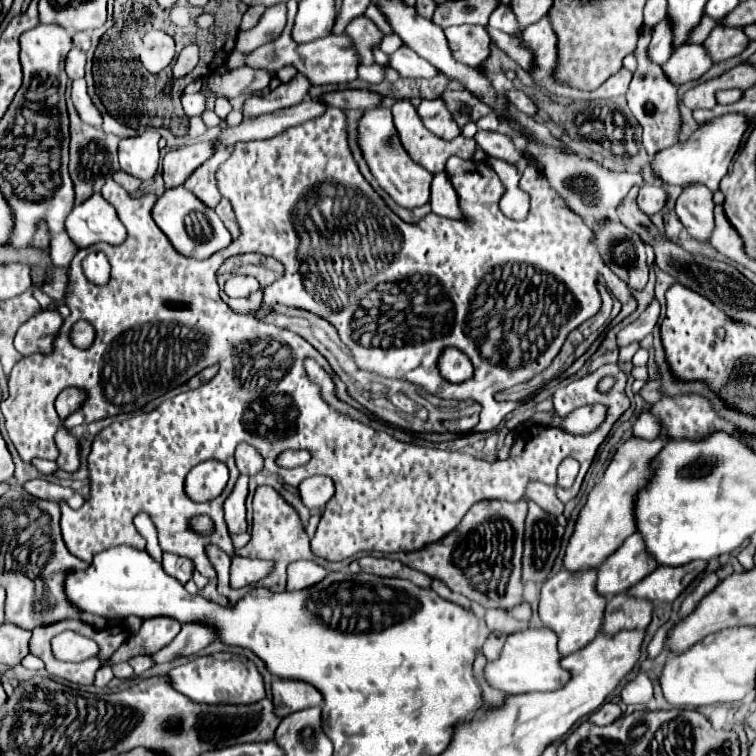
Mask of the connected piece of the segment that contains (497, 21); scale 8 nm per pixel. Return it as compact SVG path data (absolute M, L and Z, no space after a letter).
M503 4L497 6L495 12L493 12L491 18L489 18L489 26L499 28L499 30L503 30L503 32L507 32L507 34L515 32L515 28L517 28L515 22L517 22L517 20L515 20L515 14L511 12L509 6L503 6Z

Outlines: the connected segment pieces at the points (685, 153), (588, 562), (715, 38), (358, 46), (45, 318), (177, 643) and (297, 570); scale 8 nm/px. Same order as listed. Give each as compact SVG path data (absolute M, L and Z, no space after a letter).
M731 112L719 118L713 118L711 122L699 124L699 128L687 138L687 142L675 144L671 150L663 150L655 154L651 160L651 168L663 182L685 186L689 180L695 180L695 182L705 184L709 190L717 190L721 178L729 170L729 164L735 152L741 146L741 140L747 128L749 128L749 118L745 114Z
M629 438L615 452L601 482L593 486L585 506L579 510L575 530L569 538L563 558L563 566L567 568L567 572L597 570L603 564L603 560L607 560L609 554L613 554L625 542L625 538L629 538L637 530L633 516L633 500L643 482L649 478L649 462L665 444L665 438L657 438L653 442Z
M715 26L709 38L703 42L707 54L711 56L713 64L721 64L739 56L749 46L749 36L743 28L729 28L729 26Z
M359 16L349 24L349 36L351 46L355 46L355 52L359 54L359 62L365 66L373 64L373 50L379 48L383 40L383 32L377 28L377 24L367 16Z
M55 310L37 312L27 322L23 322L15 336L15 348L25 356L31 352L51 350L53 338L57 336L63 318Z
M183 624L181 632L175 636L175 640L161 648L159 652L151 654L155 664L163 664L163 662L171 662L173 658L179 656L191 656L197 654L199 650L203 650L205 646L209 646L215 640L215 632L203 624Z
M293 562L287 568L287 590L301 590L307 588L319 580L323 580L323 576L327 574L327 570L315 562Z

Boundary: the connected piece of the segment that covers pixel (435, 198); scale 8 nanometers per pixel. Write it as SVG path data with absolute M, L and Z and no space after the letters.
M435 174L433 182L431 182L431 208L435 214L445 216L445 218L453 218L453 220L463 220L463 214L459 206L458 195L451 182L449 176L443 174Z

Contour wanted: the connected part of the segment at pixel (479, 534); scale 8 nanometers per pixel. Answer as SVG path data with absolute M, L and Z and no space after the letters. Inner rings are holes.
M501 500L477 502L461 520L461 524L435 544L419 552L391 554L399 560L435 580L447 584L453 592L467 596L483 608L501 608L511 612L523 602L521 580L521 554L523 554L523 522L527 514L527 502L515 504Z

